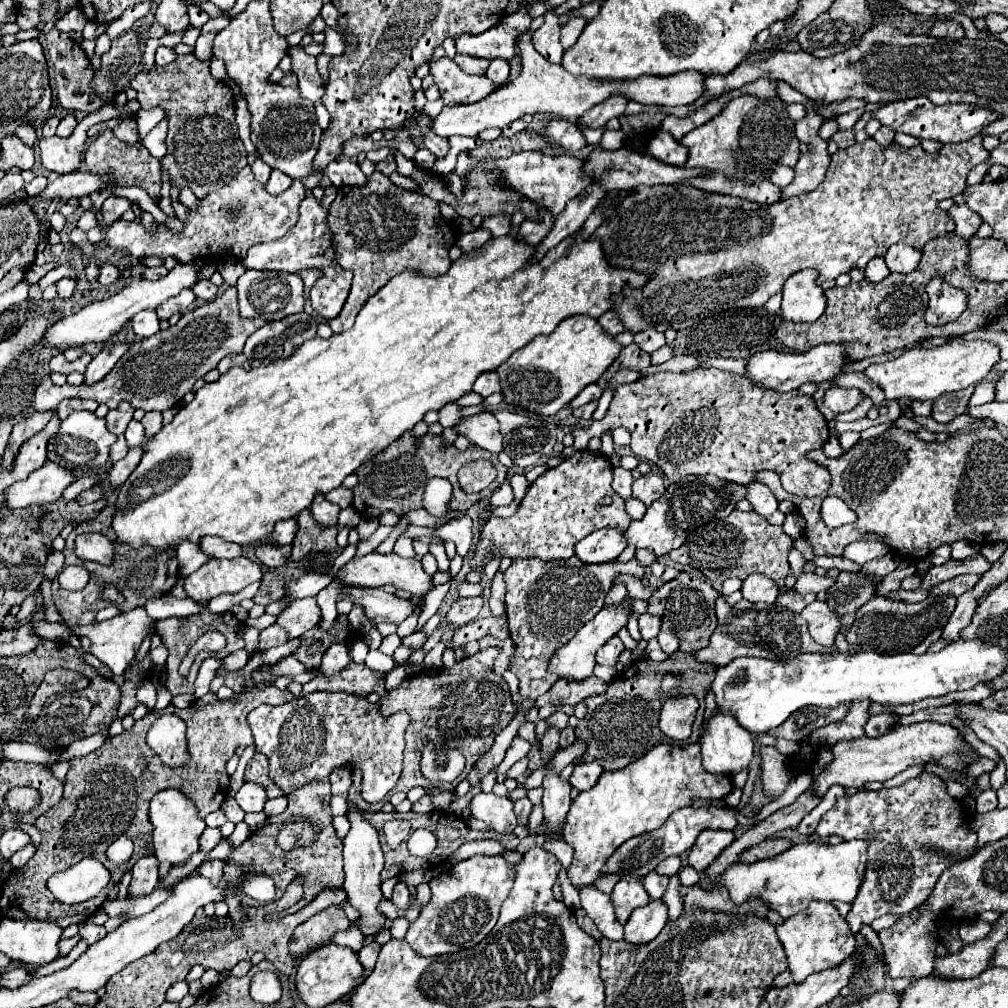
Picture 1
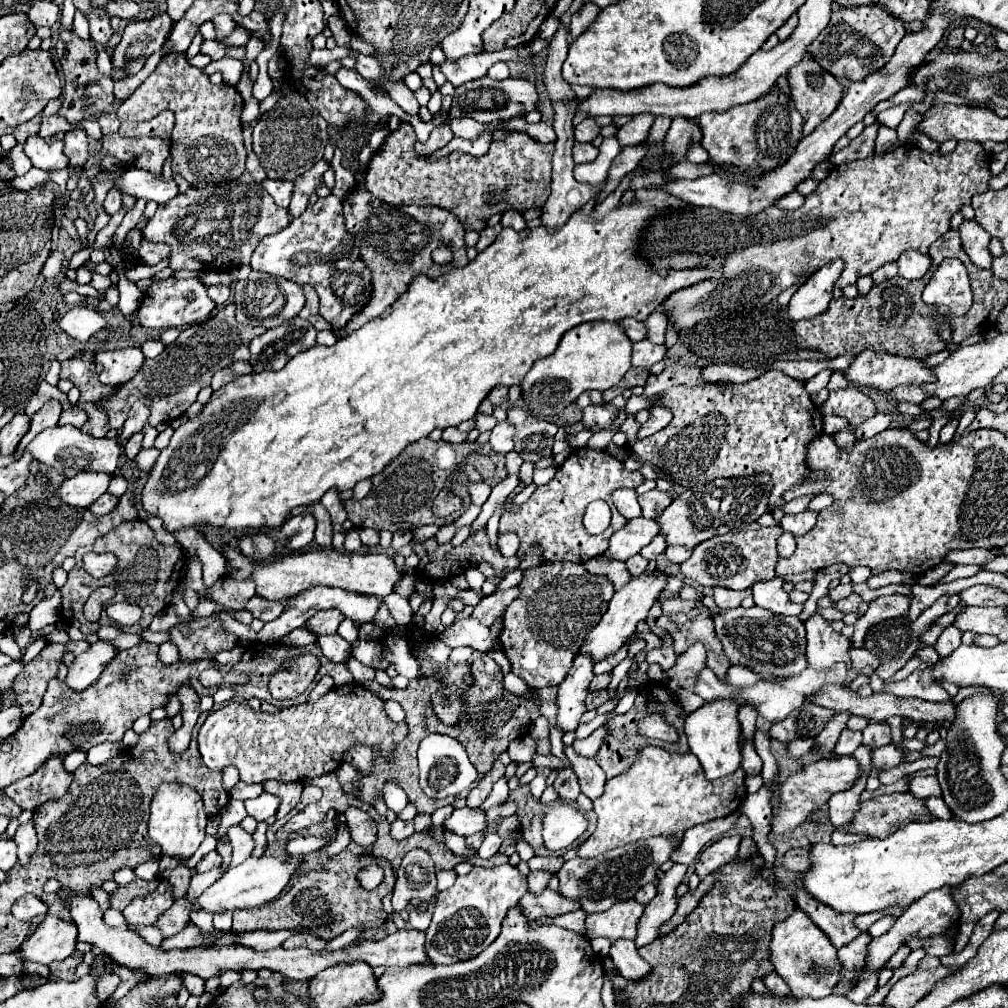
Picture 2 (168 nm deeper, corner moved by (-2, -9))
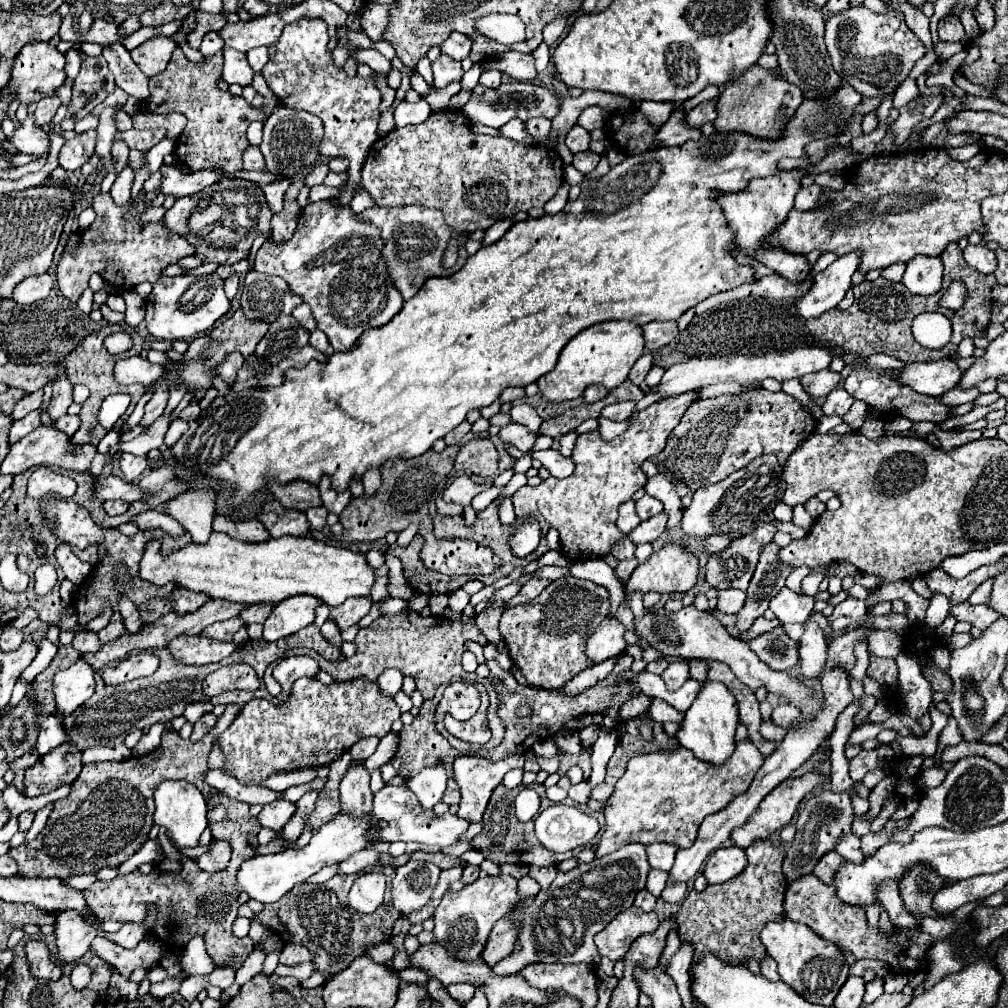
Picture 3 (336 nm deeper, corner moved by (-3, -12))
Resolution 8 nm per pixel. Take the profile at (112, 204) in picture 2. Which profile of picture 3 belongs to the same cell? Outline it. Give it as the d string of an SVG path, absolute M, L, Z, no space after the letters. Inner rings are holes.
M124 168L118 174L118 178L116 178L116 182L114 182L112 190L110 190L110 194L112 194L112 198L114 198L114 202L118 206L126 206L128 204L132 182L134 182L134 170L132 168Z

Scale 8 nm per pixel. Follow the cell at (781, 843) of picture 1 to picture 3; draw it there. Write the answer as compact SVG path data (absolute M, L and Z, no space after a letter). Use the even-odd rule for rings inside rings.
M828 852L816 864L814 876L818 876L824 884L832 884L834 876L836 876L836 868L840 868L840 864L844 864L844 858L838 852Z

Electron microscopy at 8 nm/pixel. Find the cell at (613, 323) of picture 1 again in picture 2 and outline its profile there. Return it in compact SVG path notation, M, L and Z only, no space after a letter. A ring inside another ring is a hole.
M623 319L619 321L619 325L625 329L625 335L635 343L635 341L641 341L645 337L645 325L641 321L635 321L635 319Z

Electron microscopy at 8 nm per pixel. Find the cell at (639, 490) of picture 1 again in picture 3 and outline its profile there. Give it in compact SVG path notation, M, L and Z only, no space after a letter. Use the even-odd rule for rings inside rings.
M644 494L644 496L636 502L636 512L638 512L640 520L648 520L650 516L654 516L654 514L658 514L658 512L662 512L662 510L664 510L662 502L656 500L656 498L652 498L652 496L648 496L648 494Z

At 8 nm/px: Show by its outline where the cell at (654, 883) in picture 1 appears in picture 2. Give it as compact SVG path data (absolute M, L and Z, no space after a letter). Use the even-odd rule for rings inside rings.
M649 883L649 885L645 885L645 887L641 887L641 889L637 891L635 899L637 899L641 905L647 905L655 895L657 895L657 887L655 887L655 883Z

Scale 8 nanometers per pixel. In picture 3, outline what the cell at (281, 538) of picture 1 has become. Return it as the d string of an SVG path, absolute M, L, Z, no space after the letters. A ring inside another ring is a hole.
M320 506L320 508L310 508L310 510L306 512L306 516L308 516L308 522L310 522L310 528L314 528L314 530L322 530L322 528L326 526L328 510L326 510L324 506Z

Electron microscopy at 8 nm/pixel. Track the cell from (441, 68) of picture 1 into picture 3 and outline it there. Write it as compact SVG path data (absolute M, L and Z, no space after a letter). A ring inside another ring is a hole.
M510 82L510 84L500 84L498 90L490 90L484 86L476 86L472 92L470 102L462 108L462 112L466 114L466 118L476 124L484 124L484 126L492 126L492 128L500 128L504 126L508 120L512 118L520 118L520 120L530 120L536 116L544 116L544 118L554 118L560 112L560 98L550 92L548 88L542 88L538 84L532 82Z

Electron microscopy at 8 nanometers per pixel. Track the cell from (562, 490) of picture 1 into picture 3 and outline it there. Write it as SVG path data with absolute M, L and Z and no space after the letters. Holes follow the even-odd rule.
M694 390L676 398L656 402L642 412L634 412L628 430L616 436L614 440L602 440L598 430L580 434L572 452L572 460L576 464L574 474L564 480L550 476L534 488L522 486L512 496L516 516L542 516L552 528L560 532L562 552L572 562L602 558L610 552L616 540L624 538L624 534L620 534L616 526L618 506L624 500L630 500L630 496L646 484L648 478L640 468L642 462L658 456L664 450L670 432L676 428L676 424L696 398L698 392Z

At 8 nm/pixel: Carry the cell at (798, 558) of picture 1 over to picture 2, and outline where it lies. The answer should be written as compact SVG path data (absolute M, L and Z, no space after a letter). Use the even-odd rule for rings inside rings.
M783 533L779 539L777 539L777 551L783 559L791 557L795 553L795 537L791 533Z

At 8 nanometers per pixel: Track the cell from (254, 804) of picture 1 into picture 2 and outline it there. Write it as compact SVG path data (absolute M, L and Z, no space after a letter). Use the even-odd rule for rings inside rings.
M261 793L259 797L245 801L247 813L255 817L257 821L267 821L271 815L275 815L277 807L279 807L279 797L269 795L269 793Z

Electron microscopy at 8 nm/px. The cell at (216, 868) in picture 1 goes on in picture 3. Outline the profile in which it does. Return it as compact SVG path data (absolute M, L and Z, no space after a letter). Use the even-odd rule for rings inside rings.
M212 840L210 842L210 850L204 852L202 856L198 856L196 864L204 872L218 872L218 870L224 870L228 866L230 854L232 854L232 850L230 850L228 842Z

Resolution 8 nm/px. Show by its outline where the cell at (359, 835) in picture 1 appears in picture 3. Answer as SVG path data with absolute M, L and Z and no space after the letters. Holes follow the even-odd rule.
M362 758L354 760L352 768L342 778L340 806L350 816L366 816L370 812L370 808L372 808L370 772L366 770Z

